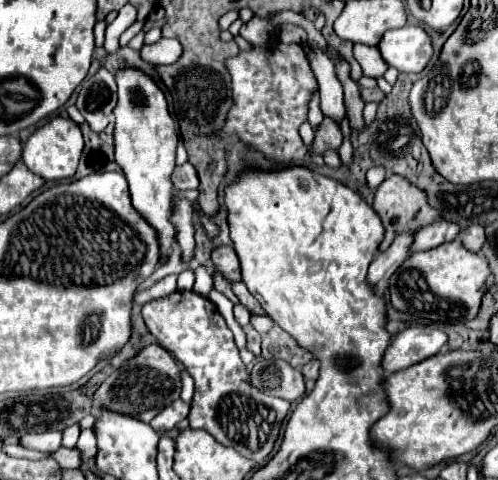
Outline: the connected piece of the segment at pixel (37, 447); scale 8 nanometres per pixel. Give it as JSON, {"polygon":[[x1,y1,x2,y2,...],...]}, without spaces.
{"polygon":[[58,431,28,433,28,435,22,435,20,441,26,441,28,447,24,447,24,449,34,449,34,451,40,451,40,453,52,453,60,447,62,433,58,433]]}

